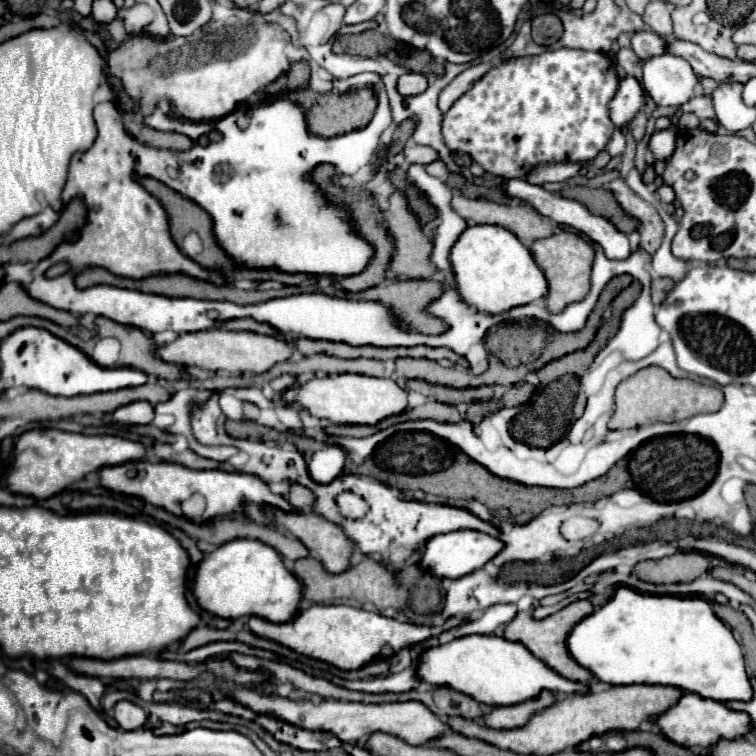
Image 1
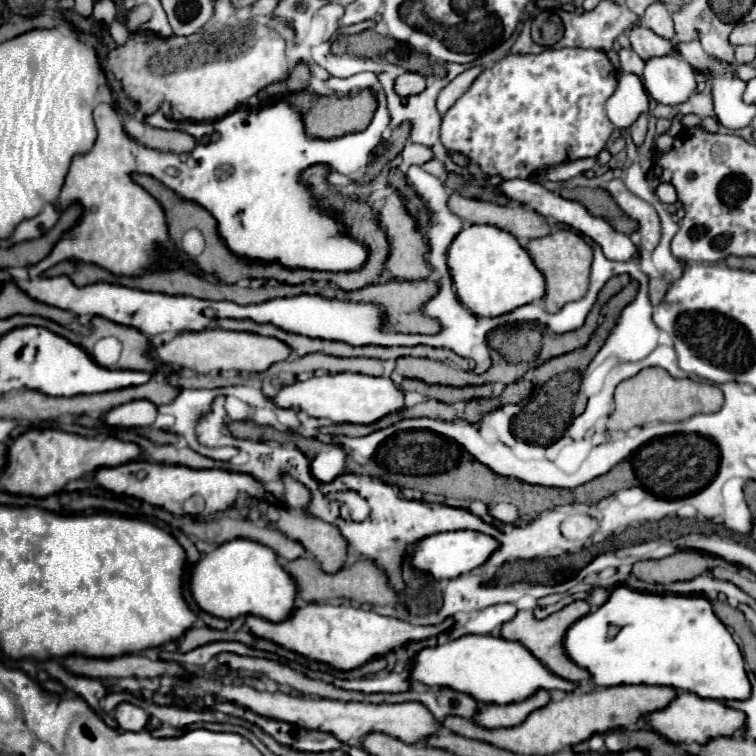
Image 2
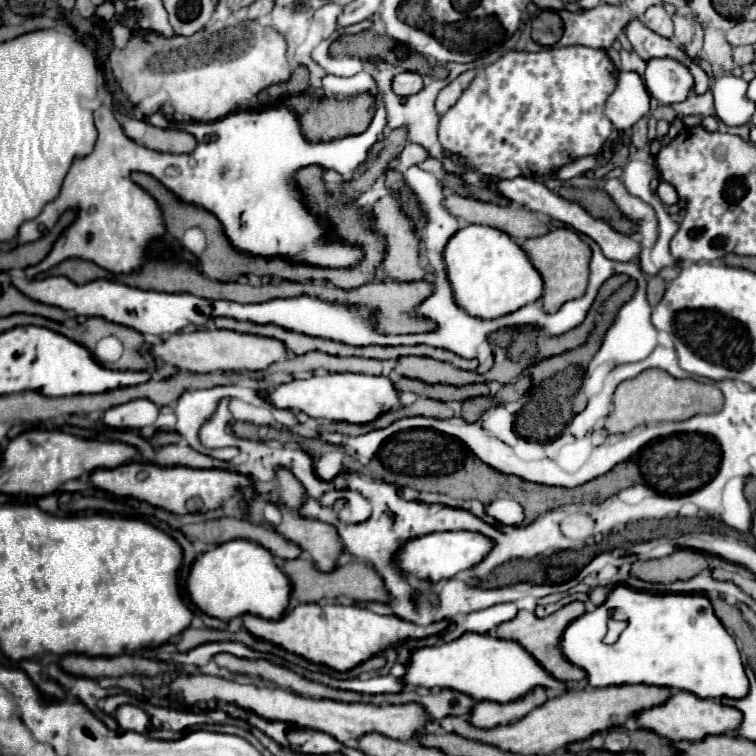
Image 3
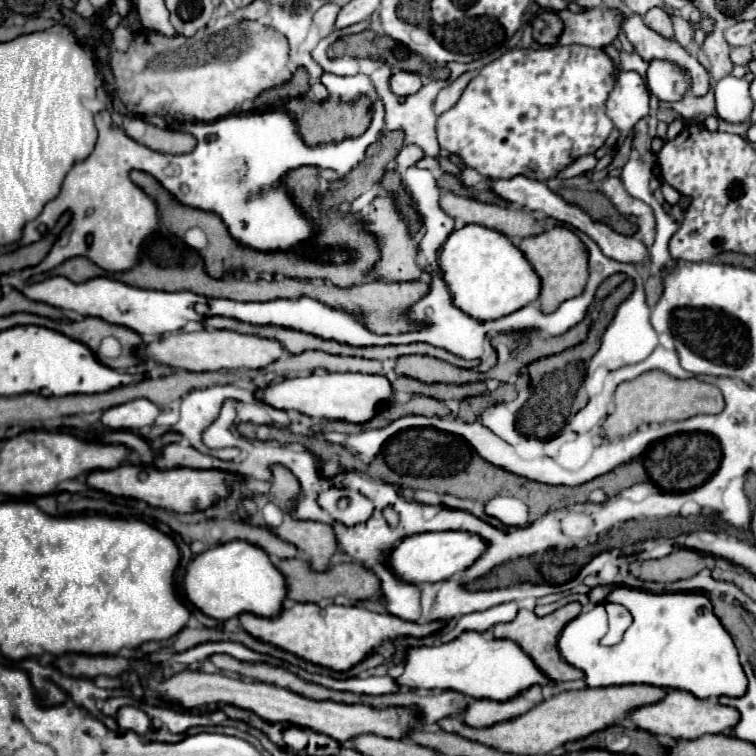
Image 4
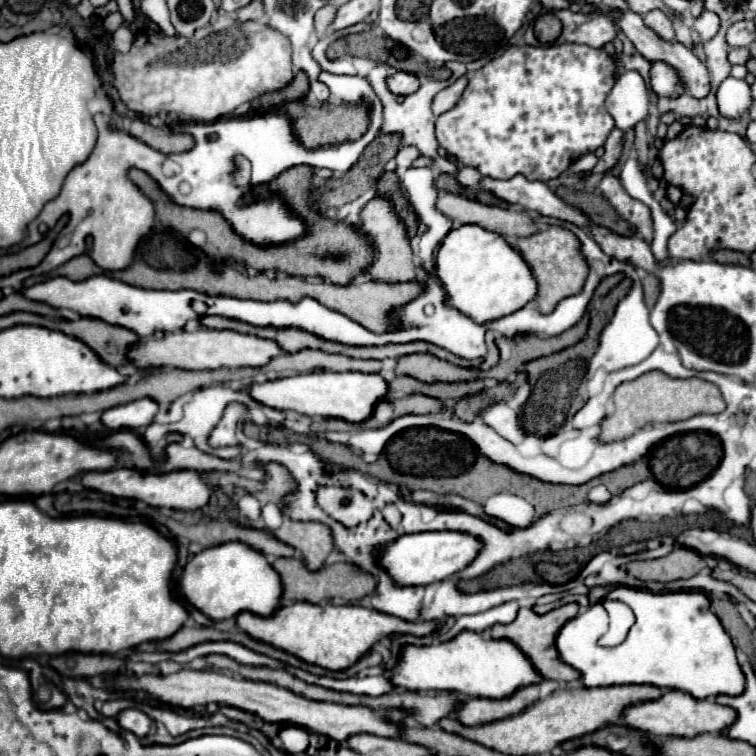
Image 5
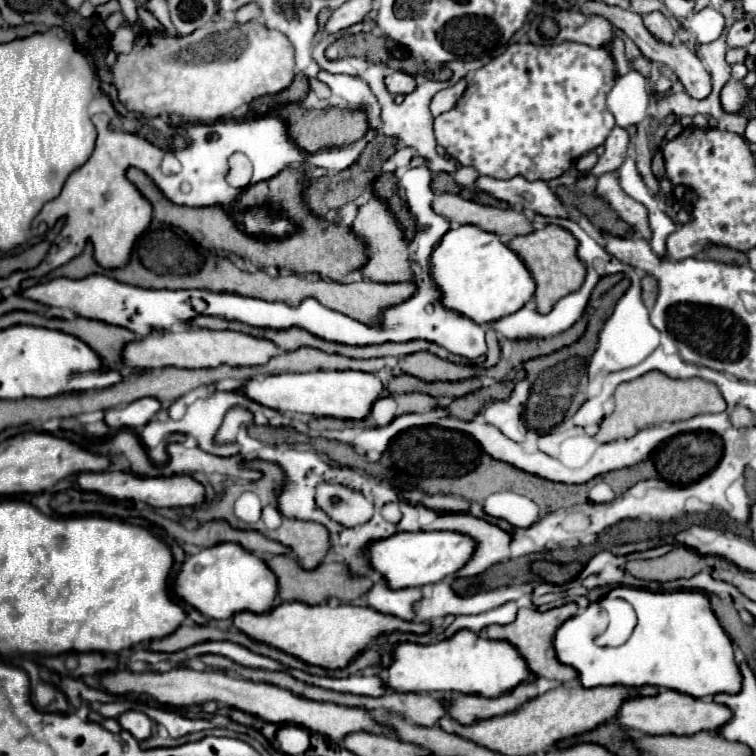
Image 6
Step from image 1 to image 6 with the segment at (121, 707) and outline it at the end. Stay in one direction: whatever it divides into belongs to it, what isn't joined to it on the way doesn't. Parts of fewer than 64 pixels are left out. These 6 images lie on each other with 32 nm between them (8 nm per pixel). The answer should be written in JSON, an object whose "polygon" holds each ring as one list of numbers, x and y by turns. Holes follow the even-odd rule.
{"polygon":[[128,710,128,712,120,714,118,724,124,730,128,730,136,740,148,738,150,730,152,730,152,720,144,712,138,712,138,710]]}

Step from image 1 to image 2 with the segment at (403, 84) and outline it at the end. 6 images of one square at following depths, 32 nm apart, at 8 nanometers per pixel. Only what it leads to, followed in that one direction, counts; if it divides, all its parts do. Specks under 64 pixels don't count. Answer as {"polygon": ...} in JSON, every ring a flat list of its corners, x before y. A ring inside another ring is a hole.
{"polygon":[[404,72,396,80,396,92,400,96,414,96,420,94,424,88,426,88,426,78,416,72]]}

